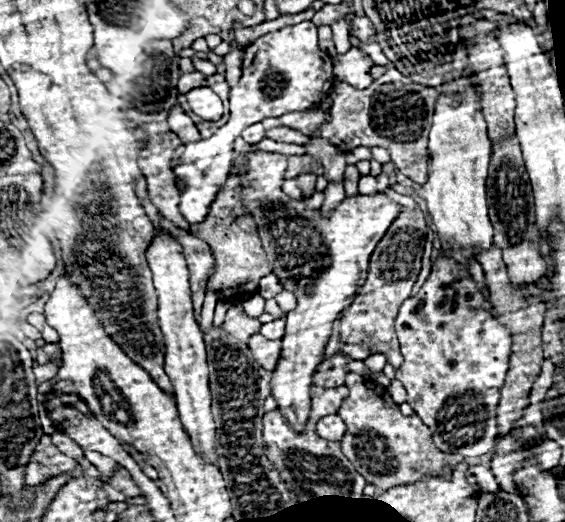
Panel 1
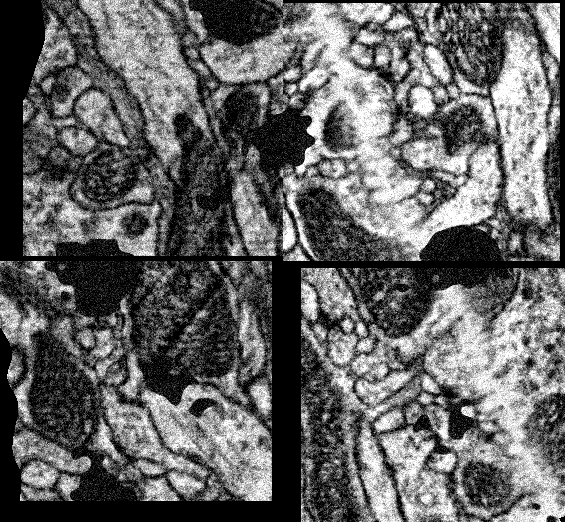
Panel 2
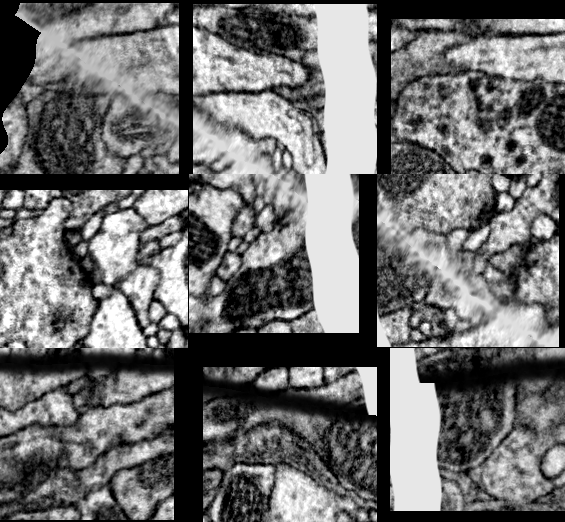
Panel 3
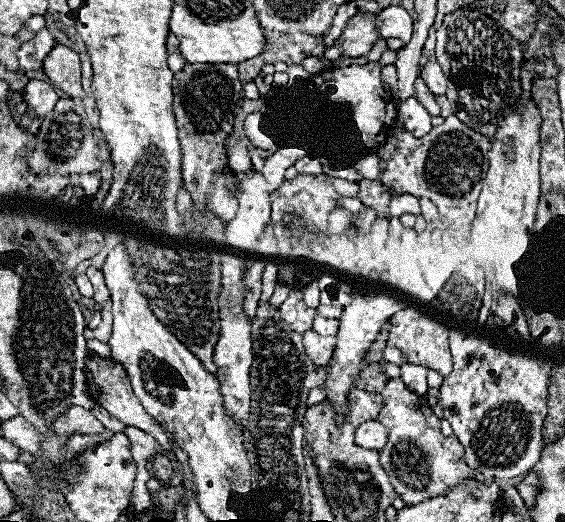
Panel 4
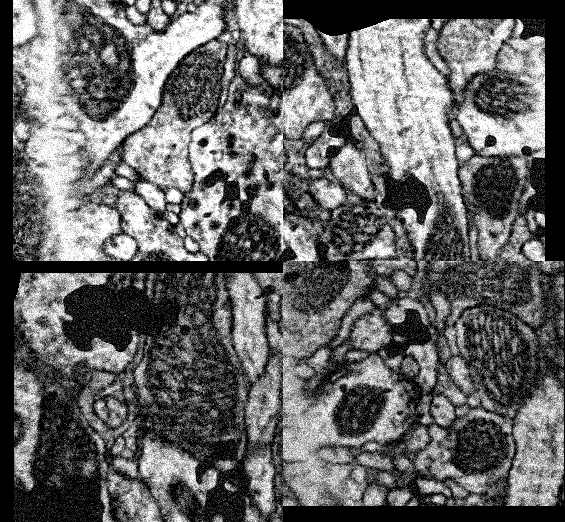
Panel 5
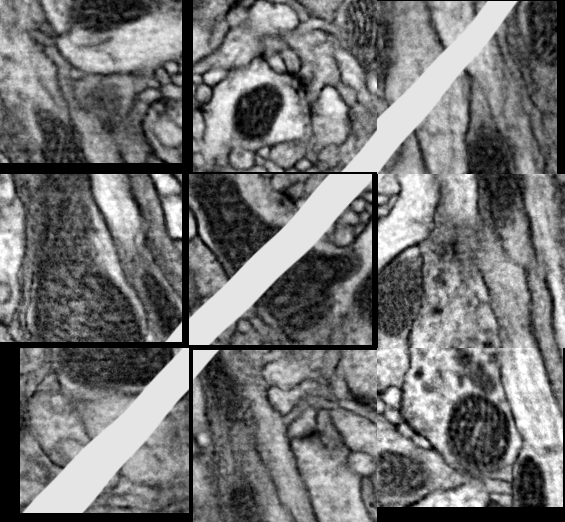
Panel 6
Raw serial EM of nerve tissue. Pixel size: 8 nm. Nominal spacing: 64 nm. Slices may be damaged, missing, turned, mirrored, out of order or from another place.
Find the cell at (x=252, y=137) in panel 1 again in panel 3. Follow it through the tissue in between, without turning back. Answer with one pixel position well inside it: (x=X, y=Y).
(x=231, y=262)

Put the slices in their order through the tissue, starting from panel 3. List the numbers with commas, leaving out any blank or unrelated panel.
3, 6, 2, 5, 4, 1

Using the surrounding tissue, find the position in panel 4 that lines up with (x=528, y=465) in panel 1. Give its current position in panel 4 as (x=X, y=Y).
(x=558, y=498)

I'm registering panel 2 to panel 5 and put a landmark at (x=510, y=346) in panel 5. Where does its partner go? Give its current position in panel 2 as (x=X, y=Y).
(x=480, y=25)

